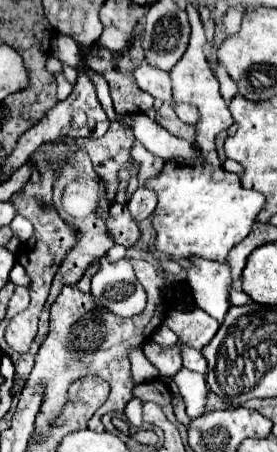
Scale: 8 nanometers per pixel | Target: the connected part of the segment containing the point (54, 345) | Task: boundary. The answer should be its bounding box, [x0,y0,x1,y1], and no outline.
[27,258,171,436]

